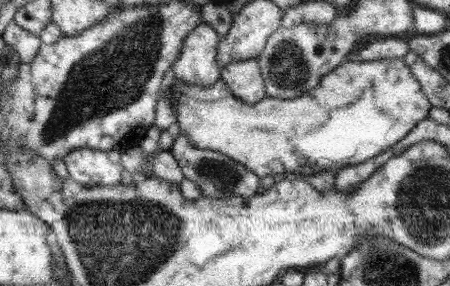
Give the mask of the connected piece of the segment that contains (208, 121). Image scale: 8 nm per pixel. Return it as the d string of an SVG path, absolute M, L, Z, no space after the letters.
M403 58L346 61L322 77L319 83L320 108L317 88L294 99L265 97L254 104L231 94L230 88L221 79L205 88L168 79L164 90L167 90L167 98L174 102L179 134L186 136L192 146L224 154L260 178L283 172L313 175L324 169L338 170L378 157L394 147L418 122L428 118L428 112L433 107Z

